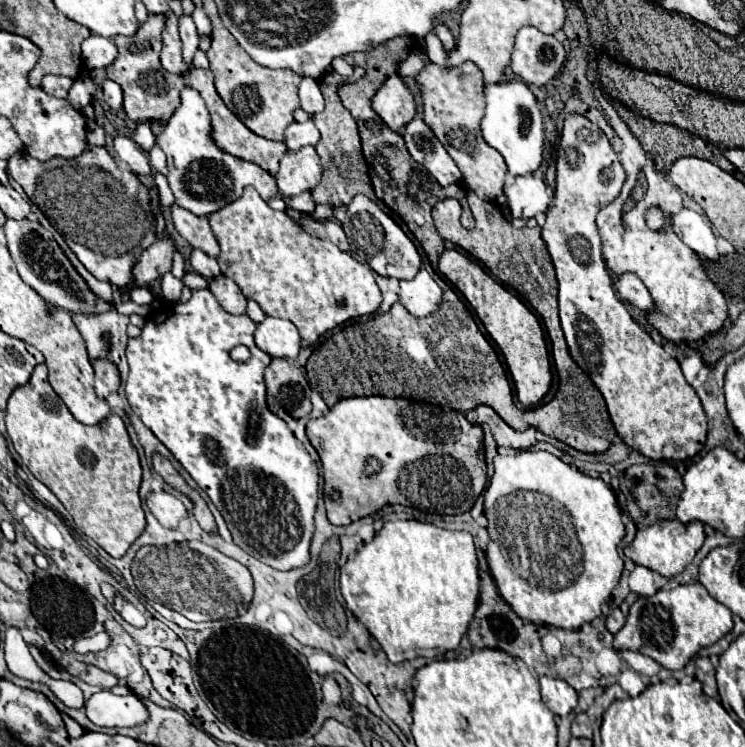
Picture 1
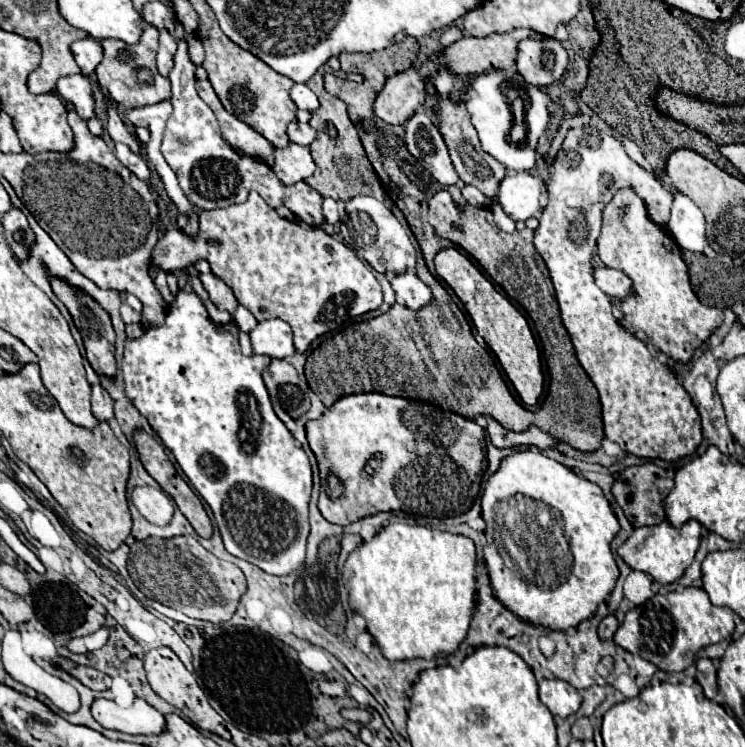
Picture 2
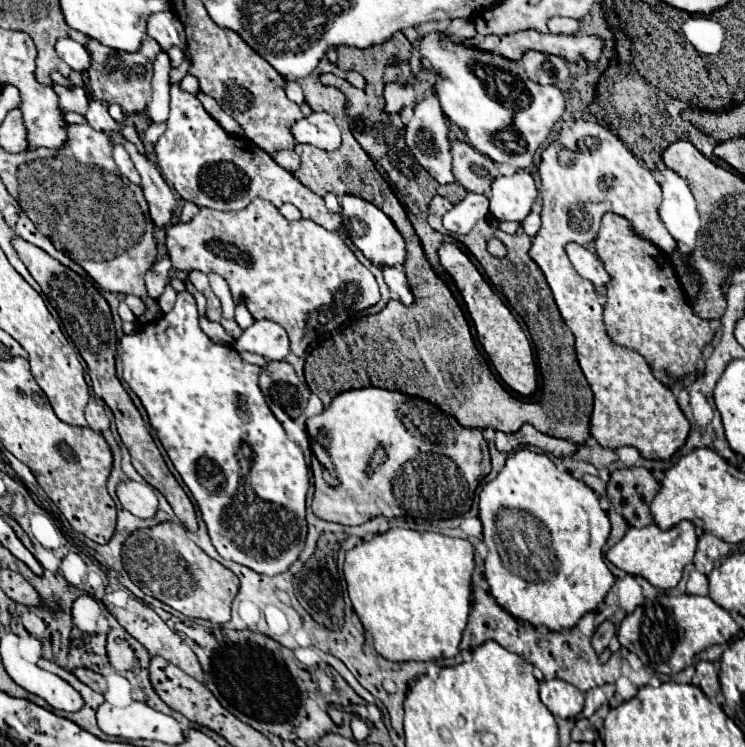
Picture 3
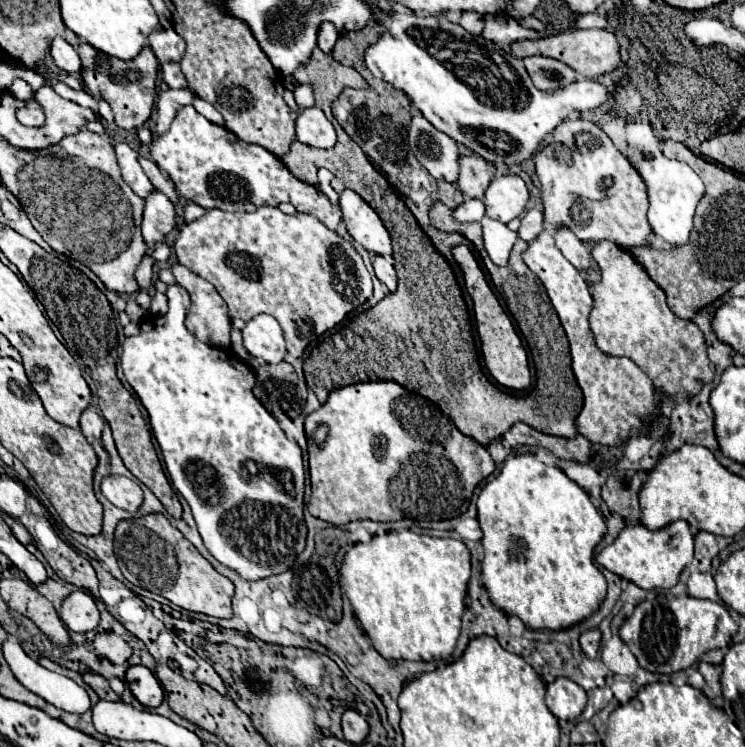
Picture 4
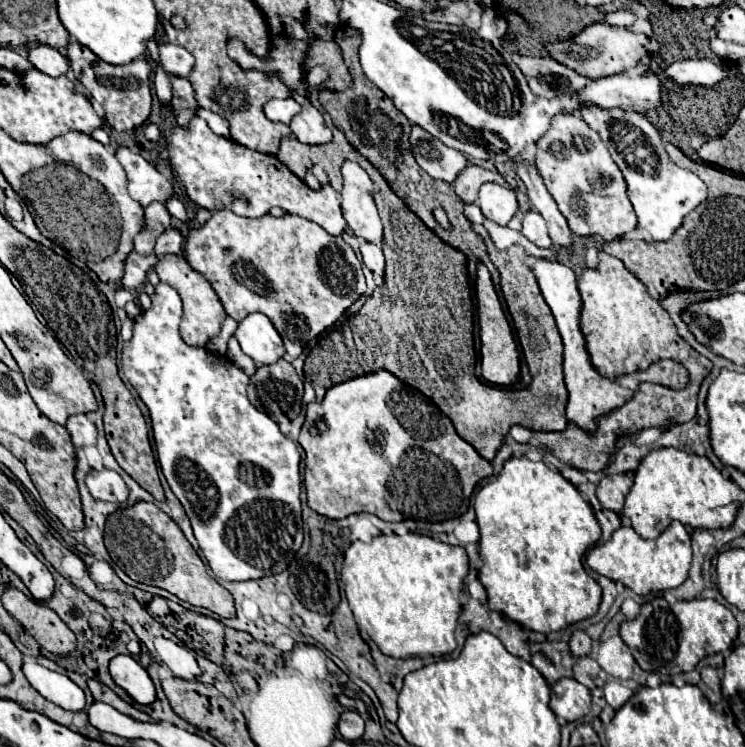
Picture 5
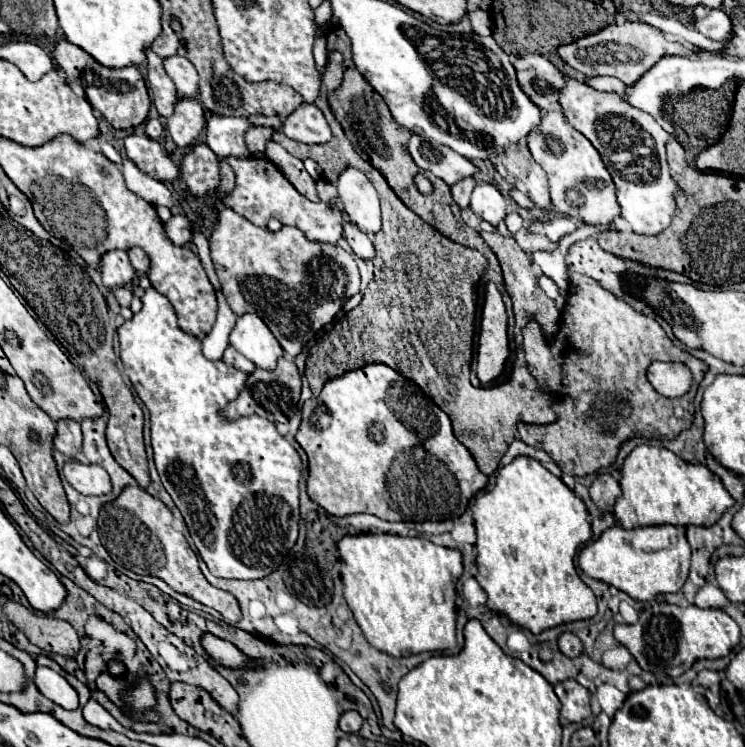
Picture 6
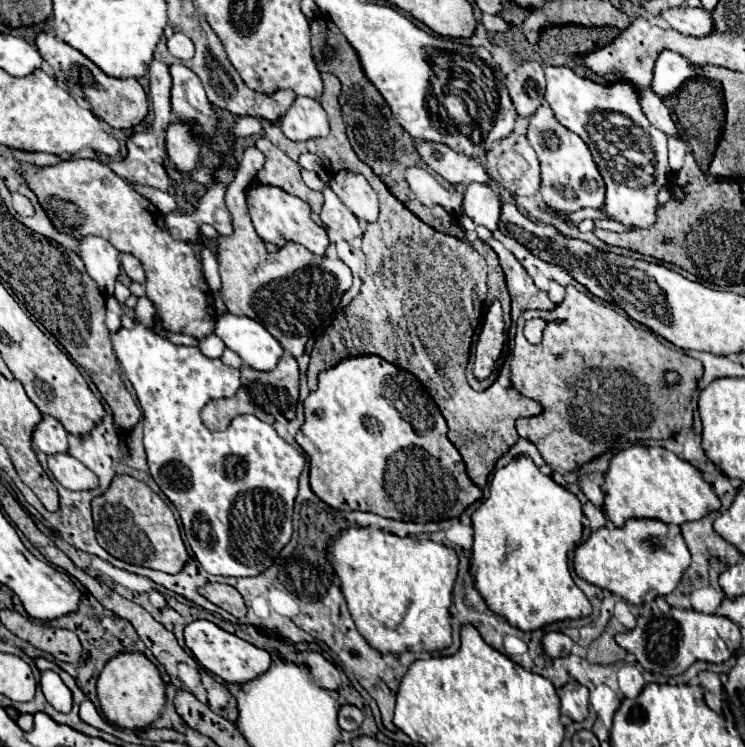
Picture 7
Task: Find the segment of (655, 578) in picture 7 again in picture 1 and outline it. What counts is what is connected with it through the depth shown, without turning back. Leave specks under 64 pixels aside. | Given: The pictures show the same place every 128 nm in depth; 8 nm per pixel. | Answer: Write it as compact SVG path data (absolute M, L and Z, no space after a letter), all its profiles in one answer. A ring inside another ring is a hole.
M660 520L644 530L638 530L634 542L624 548L624 554L628 558L632 558L636 564L646 566L646 568L670 578L670 576L680 574L692 562L692 558L704 544L704 538L706 538L706 534L704 534L702 522L682 524L680 520Z

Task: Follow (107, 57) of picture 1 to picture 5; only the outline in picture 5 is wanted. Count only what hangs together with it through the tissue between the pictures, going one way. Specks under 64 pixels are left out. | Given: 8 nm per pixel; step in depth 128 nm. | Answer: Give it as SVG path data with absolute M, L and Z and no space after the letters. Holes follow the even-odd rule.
M36 46L30 50L28 60L36 66L36 70L48 76L64 76L70 70L70 60L62 52L50 46Z

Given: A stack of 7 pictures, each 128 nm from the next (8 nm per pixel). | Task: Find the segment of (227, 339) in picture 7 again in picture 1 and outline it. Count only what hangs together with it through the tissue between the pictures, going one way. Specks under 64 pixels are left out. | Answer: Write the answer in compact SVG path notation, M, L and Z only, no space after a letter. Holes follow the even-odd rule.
M266 316L256 328L256 346L274 358L286 358L294 362L300 352L300 336L296 326L284 318Z

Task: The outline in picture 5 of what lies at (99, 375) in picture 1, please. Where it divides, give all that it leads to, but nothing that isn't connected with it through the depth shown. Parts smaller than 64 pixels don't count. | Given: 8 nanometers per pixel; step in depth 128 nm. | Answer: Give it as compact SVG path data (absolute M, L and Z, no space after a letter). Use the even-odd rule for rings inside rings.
M76 414L76 416L70 416L68 418L68 424L66 424L70 436L72 436L72 442L76 448L82 448L82 446L94 446L96 444L96 426L88 420L86 414Z

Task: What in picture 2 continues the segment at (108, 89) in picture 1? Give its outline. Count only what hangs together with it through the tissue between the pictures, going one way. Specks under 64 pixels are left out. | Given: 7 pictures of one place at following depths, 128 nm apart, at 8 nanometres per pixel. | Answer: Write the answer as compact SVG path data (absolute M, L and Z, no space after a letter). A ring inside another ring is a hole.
M106 96L106 108L108 108L108 134L112 136L114 142L124 142L130 146L132 152L140 154L140 142L126 130L120 114L118 114L118 108L116 108L116 102Z

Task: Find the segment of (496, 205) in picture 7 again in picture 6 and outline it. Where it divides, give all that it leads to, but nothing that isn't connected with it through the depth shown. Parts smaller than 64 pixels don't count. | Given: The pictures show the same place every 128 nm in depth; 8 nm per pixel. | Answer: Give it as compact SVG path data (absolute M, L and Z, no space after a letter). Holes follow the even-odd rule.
M478 184L472 192L472 202L470 208L486 222L498 226L506 214L508 214L508 204L504 200L504 196L498 192L498 188L494 184Z

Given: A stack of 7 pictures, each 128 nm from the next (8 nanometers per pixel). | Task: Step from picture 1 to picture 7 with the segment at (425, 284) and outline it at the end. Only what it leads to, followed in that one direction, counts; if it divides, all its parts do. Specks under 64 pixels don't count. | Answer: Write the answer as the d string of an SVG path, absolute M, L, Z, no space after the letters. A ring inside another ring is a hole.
M320 172L320 178L326 182L326 188L322 190L324 194L324 206L320 212L320 220L326 228L340 232L340 236L346 242L354 242L358 238L364 236L364 230L358 222L358 218L340 202L340 198L330 190L328 182L330 182L330 174L328 172Z

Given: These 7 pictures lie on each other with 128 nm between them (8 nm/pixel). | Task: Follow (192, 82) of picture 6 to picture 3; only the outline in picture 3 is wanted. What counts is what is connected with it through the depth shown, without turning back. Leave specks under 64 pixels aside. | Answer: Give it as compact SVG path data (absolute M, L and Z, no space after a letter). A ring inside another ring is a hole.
M156 12L148 18L148 36L154 38L162 50L184 46L184 24L172 12Z

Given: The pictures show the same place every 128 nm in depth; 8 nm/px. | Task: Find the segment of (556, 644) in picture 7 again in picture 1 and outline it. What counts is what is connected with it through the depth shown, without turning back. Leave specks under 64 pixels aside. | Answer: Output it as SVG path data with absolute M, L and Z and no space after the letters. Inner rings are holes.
M614 608L612 614L610 614L608 620L606 620L606 628L608 628L612 634L616 634L624 624L626 624L626 616L622 614L620 608Z

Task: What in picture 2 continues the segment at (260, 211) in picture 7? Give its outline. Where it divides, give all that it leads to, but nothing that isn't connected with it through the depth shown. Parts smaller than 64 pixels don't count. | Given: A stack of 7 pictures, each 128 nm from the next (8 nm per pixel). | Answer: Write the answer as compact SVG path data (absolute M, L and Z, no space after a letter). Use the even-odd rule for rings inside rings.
M182 38L178 42L178 50L174 56L174 68L168 76L172 82L170 102L174 106L174 112L166 122L162 154L170 164L170 168L176 172L186 198L200 210L216 210L240 204L248 198L250 190L256 190L266 200L268 206L272 208L286 206L296 214L296 218L314 226L322 226L324 224L322 196L316 190L312 190L306 182L298 182L294 186L282 186L268 164L250 156L240 156L236 150L232 150L228 142L224 142L212 108L196 92L194 72L196 64L190 60L188 42Z

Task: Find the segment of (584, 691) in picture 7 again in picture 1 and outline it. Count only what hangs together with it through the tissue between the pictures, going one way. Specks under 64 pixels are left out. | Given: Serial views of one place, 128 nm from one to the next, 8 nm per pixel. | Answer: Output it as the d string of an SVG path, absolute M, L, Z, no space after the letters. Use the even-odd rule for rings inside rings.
M542 676L540 678L540 688L542 688L542 700L544 704L558 716L566 716L572 712L572 708L578 702L578 694L576 690L566 684L564 680L558 678L548 678Z

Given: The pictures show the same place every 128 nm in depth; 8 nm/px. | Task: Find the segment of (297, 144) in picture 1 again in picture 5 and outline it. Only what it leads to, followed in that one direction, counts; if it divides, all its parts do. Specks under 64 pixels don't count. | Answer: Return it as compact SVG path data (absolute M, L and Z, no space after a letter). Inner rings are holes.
M293 90L289 91L290 96L302 104L302 112L296 114L290 122L292 134L304 144L326 144L326 142L330 142L332 132L326 126L320 110L314 108L306 96L300 96Z

